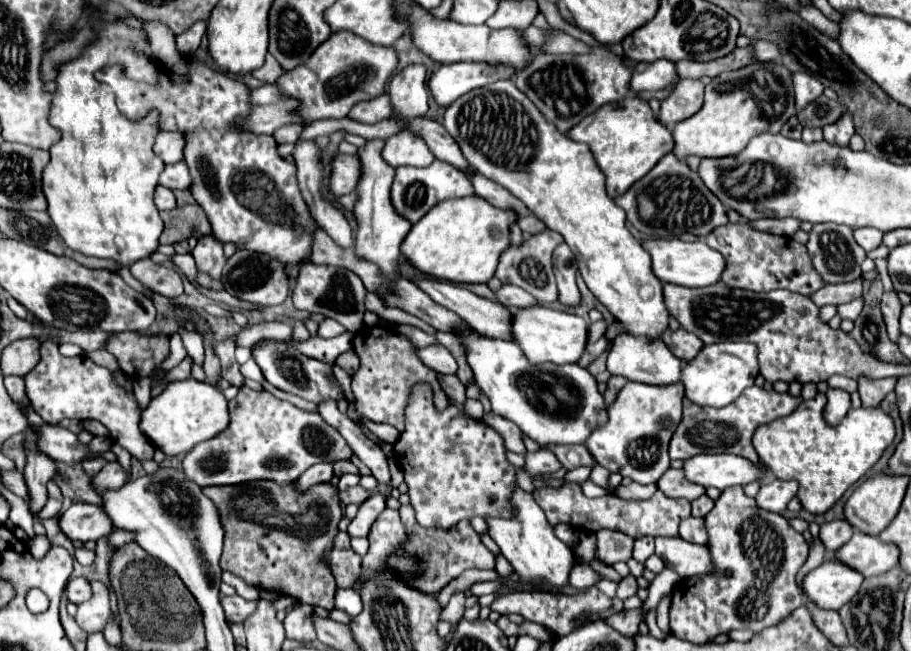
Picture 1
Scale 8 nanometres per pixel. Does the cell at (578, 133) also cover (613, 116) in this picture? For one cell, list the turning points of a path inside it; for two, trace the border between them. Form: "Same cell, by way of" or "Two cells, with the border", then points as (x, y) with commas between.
Same cell, by way of (581, 135)

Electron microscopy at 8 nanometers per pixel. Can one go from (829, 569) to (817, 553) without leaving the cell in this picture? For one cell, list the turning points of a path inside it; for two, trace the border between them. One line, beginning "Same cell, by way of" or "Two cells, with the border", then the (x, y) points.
Two cells, with the border (802, 590), (804, 578), (812, 570), (818, 568), (828, 556)

